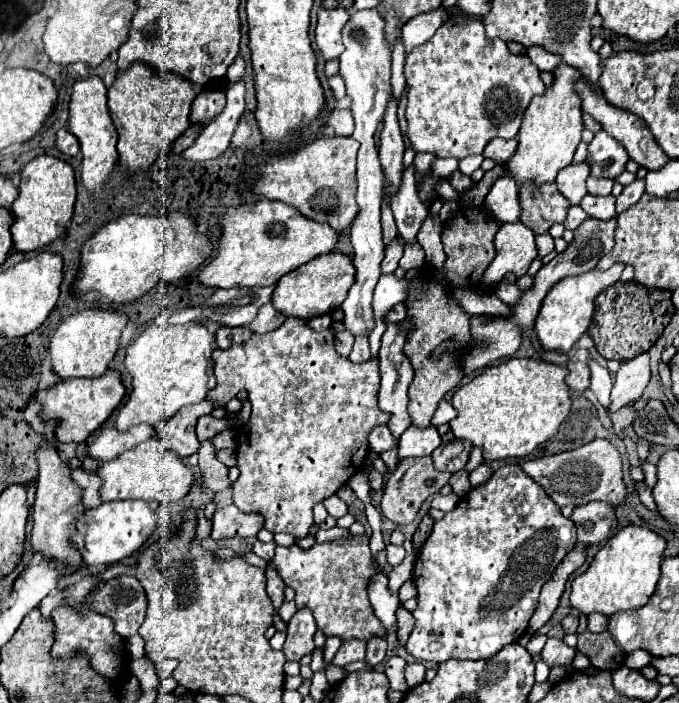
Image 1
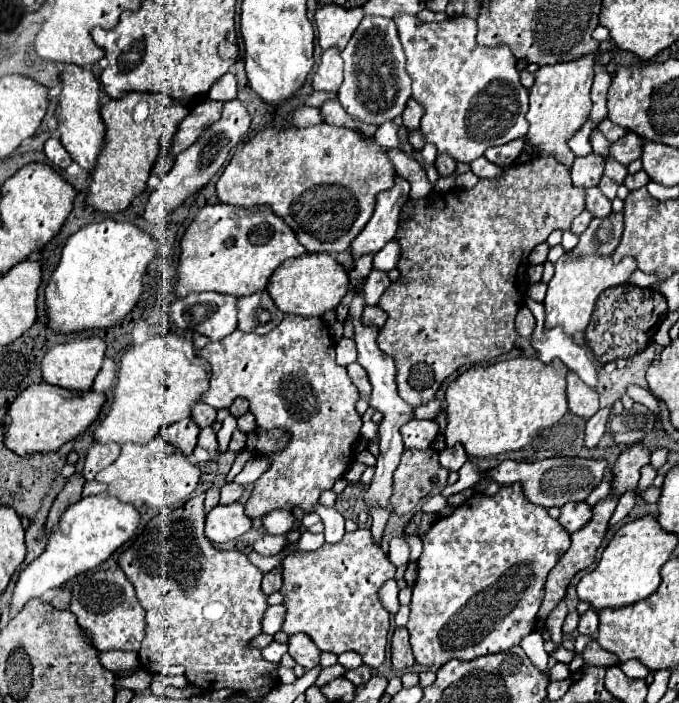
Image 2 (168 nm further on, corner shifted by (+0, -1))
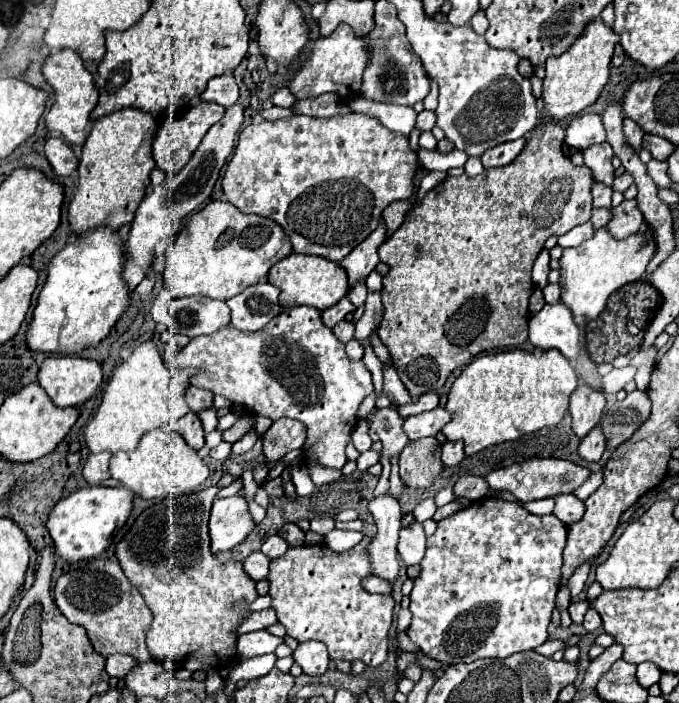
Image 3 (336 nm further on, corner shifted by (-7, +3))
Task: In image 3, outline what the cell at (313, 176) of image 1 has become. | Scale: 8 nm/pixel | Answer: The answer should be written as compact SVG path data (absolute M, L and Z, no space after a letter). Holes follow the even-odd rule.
M360 112L332 118L294 114L274 122L262 120L260 124L250 124L240 132L238 146L226 166L222 190L226 200L240 212L266 216L280 224L288 234L294 252L340 262L376 230L388 204L412 198L416 170L418 158L416 152L412 152L408 138L388 130L374 116Z

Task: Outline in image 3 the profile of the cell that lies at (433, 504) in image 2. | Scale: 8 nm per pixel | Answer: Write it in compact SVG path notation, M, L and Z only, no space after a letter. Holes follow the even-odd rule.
M428 498L428 500L424 500L424 502L420 502L416 508L414 508L414 520L418 520L418 522L424 522L424 520L428 520L428 518L432 518L434 516L434 512L436 512L436 504L434 504L434 500L432 498Z

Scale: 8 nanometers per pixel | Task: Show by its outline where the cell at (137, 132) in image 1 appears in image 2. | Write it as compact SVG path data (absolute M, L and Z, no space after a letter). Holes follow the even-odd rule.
M125 92L121 98L109 100L101 108L101 118L107 126L105 150L99 158L97 170L93 170L91 174L91 188L87 202L99 212L125 210L131 204L131 200L143 192L147 178L163 152L163 146L171 144L177 126L187 114L189 110L179 100L173 100L159 92ZM141 98L149 102L149 118L143 124L135 126L133 108Z

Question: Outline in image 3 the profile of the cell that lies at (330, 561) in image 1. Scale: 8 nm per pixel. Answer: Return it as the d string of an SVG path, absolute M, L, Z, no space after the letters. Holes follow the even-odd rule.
M368 538L360 542L360 546L348 550L348 552L334 552L328 550L322 542L288 548L282 558L276 558L270 562L270 572L266 580L270 582L270 608L276 610L278 622L286 626L288 636L296 638L298 642L318 640L326 644L330 660L362 660L366 666L380 666L388 656L388 630L392 626L392 610L394 600L392 596L384 594L368 594L360 580L368 576L368 558L364 558L364 546L368 544Z

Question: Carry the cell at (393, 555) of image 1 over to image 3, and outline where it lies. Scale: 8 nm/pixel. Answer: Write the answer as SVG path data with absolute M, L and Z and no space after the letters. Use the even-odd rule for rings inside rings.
M412 522L410 526L400 530L400 542L398 542L398 554L404 560L406 566L420 564L426 552L426 534L420 522Z

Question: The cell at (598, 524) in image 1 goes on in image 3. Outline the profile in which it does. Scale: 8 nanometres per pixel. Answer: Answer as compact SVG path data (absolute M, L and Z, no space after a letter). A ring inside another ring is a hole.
M558 494L558 496L554 496L554 502L556 502L556 506L554 506L552 514L566 526L572 522L578 522L580 514L584 514L584 502L576 500L574 494Z

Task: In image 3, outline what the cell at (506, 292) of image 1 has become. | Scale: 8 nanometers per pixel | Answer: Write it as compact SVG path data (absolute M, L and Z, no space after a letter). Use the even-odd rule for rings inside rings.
M546 304L538 314L530 318L530 342L536 348L560 350L568 360L578 358L578 326L572 320L572 312L564 304Z

